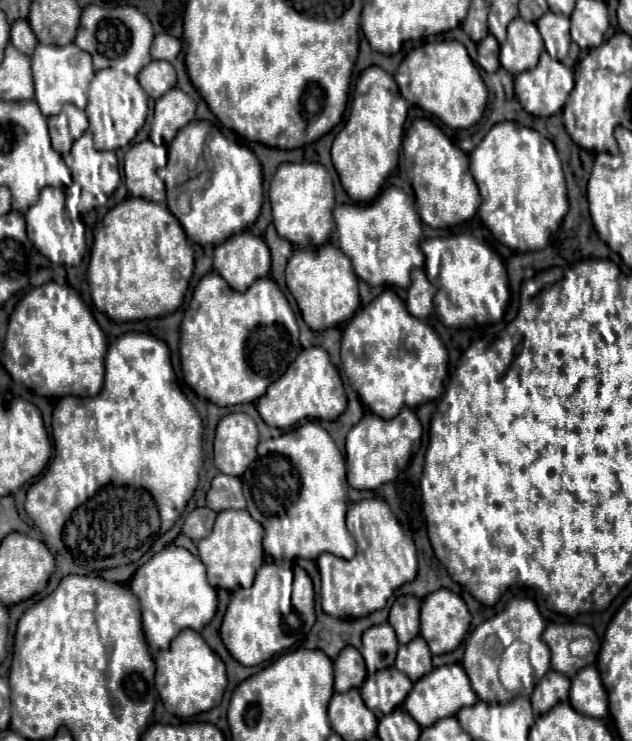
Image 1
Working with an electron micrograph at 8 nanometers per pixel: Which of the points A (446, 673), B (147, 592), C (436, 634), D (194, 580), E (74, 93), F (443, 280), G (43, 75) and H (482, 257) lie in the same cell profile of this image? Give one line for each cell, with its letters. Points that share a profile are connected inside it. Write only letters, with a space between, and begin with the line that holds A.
A
B D
C
E G
F H

